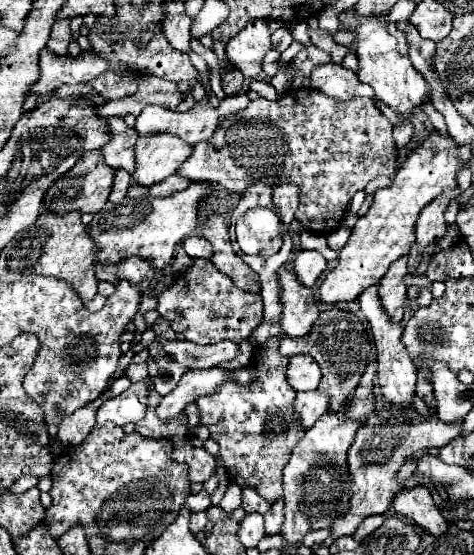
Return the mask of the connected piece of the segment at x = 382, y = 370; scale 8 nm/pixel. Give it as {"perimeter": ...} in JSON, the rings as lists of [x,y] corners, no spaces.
{"perimeter":[[[369,287],[369,291],[363,291],[357,297],[363,315],[367,317],[367,321],[371,323],[371,331],[375,337],[375,345],[377,345],[377,379],[379,379],[379,389],[381,395],[389,401],[389,403],[399,403],[399,405],[411,405],[413,395],[415,395],[415,381],[417,381],[417,367],[413,365],[413,361],[409,359],[409,353],[405,351],[405,345],[401,343],[401,335],[403,335],[403,325],[399,323],[389,323],[389,317],[385,315],[385,309],[381,307],[381,301],[377,299],[377,287]]]}

